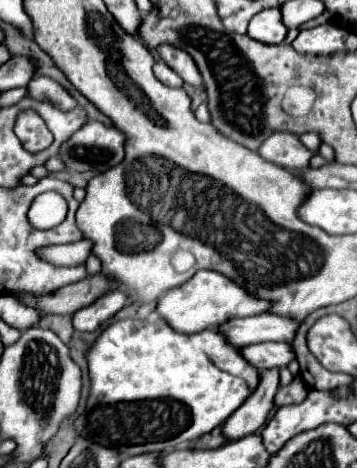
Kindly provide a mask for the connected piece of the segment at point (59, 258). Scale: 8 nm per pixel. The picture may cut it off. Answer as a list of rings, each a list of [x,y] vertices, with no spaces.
[[[83,239],[71,245],[53,245],[49,249],[41,249],[39,253],[45,255],[55,265],[71,267],[71,265],[85,263],[85,259],[91,255],[91,249],[93,249],[93,243],[89,239]]]

